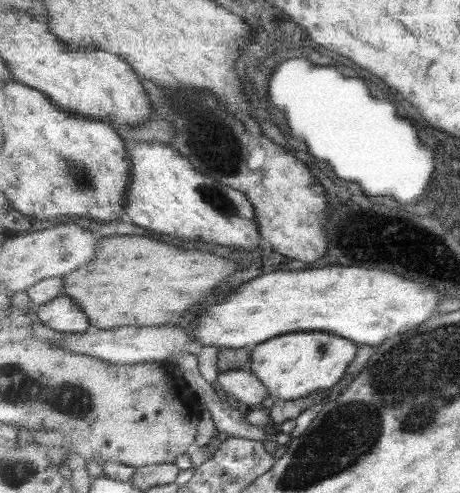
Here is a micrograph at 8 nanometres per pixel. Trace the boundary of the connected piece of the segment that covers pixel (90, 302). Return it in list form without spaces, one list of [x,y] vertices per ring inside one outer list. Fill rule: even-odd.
[[[110,235],[102,238],[95,259],[81,265],[75,273],[64,275],[62,293],[72,297],[88,315],[93,330],[108,330],[121,326],[136,328],[166,326],[167,321],[183,317],[183,311],[203,303],[203,299],[229,275],[237,269],[235,261],[225,261],[223,257],[201,253],[201,251],[183,251],[167,243],[153,241],[149,237],[131,237],[131,235]]]

